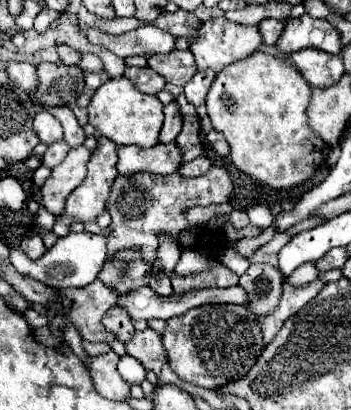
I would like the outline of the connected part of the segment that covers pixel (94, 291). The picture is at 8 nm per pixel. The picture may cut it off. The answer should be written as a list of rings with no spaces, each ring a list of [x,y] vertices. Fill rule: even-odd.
[[[94,280],[86,288],[78,288],[74,292],[70,290],[60,290],[62,294],[70,296],[74,300],[74,306],[68,310],[68,314],[56,314],[48,328],[52,334],[64,332],[66,324],[72,322],[76,330],[80,332],[82,340],[88,342],[110,342],[114,340],[112,334],[106,334],[102,326],[102,316],[104,312],[114,304],[114,290],[106,288],[100,280]]]

